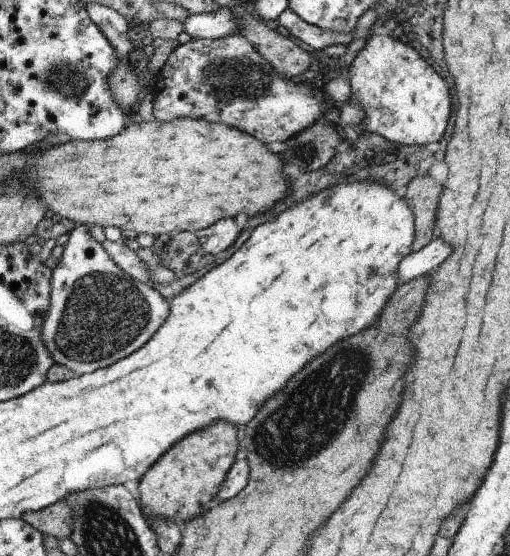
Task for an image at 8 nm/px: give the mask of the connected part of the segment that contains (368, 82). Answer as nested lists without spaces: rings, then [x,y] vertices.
[[[369,34],[363,48],[357,52],[351,61],[347,72],[350,100],[359,104],[363,110],[363,120],[359,122],[359,131],[379,134],[389,142],[402,145],[425,146],[429,142],[439,142],[447,126],[447,118],[451,114],[449,90],[447,83],[425,62],[421,56],[398,39],[388,34]]]

